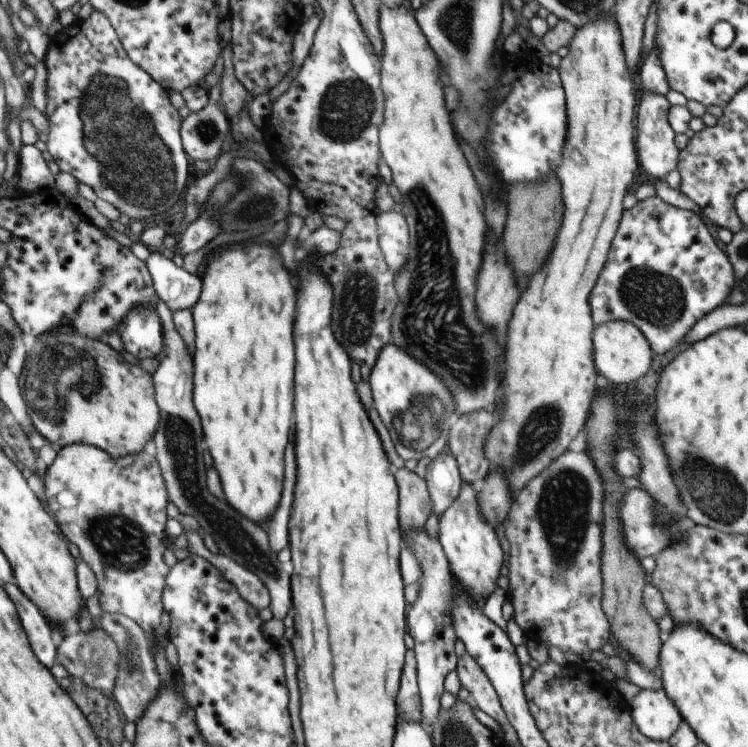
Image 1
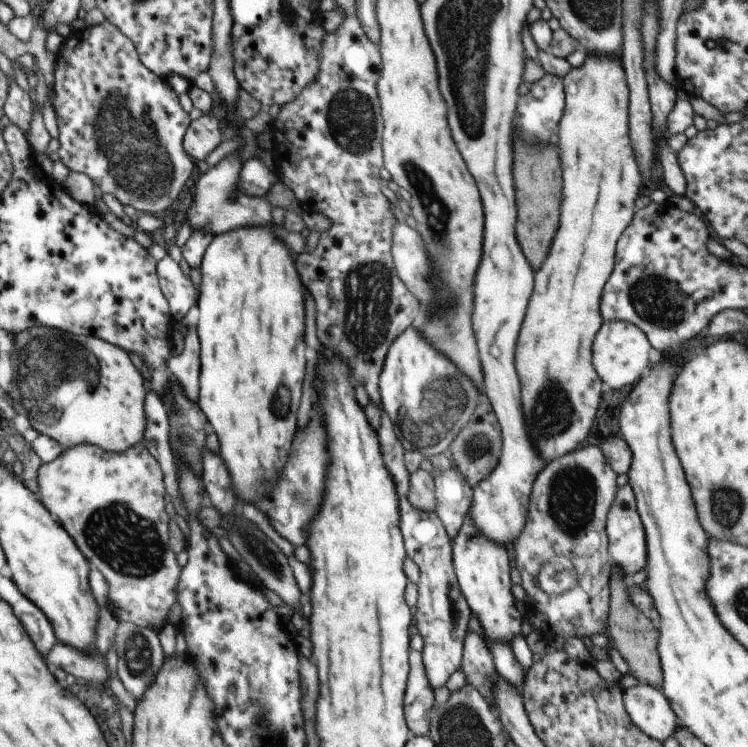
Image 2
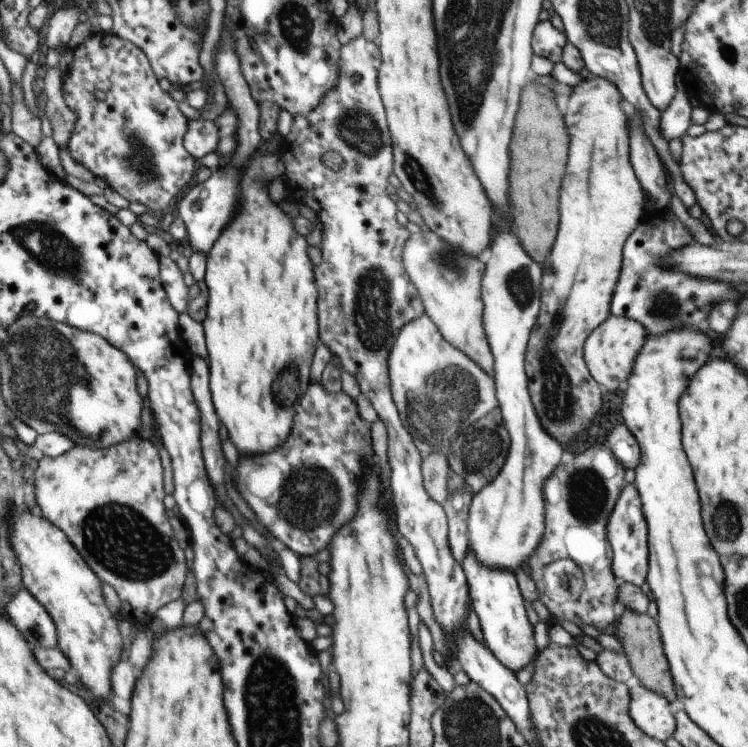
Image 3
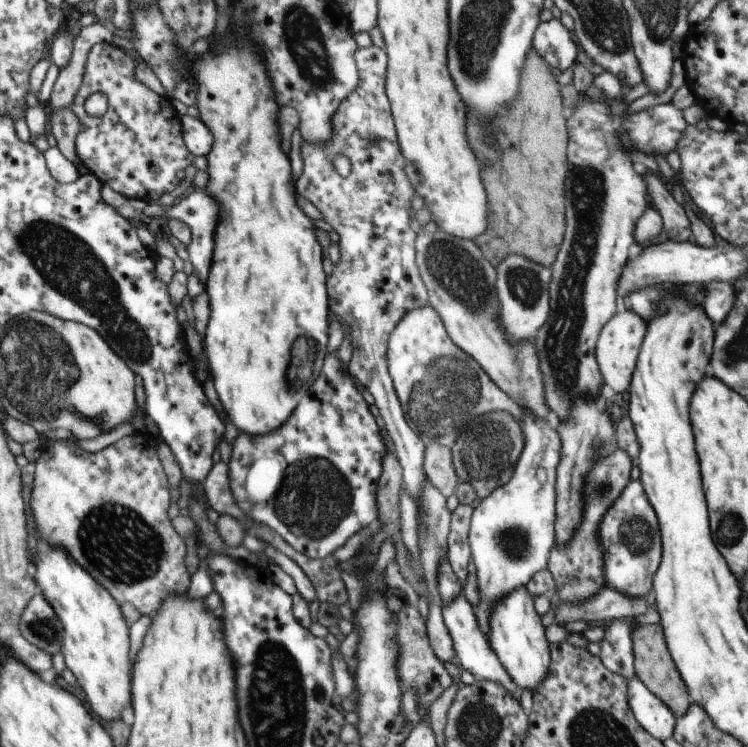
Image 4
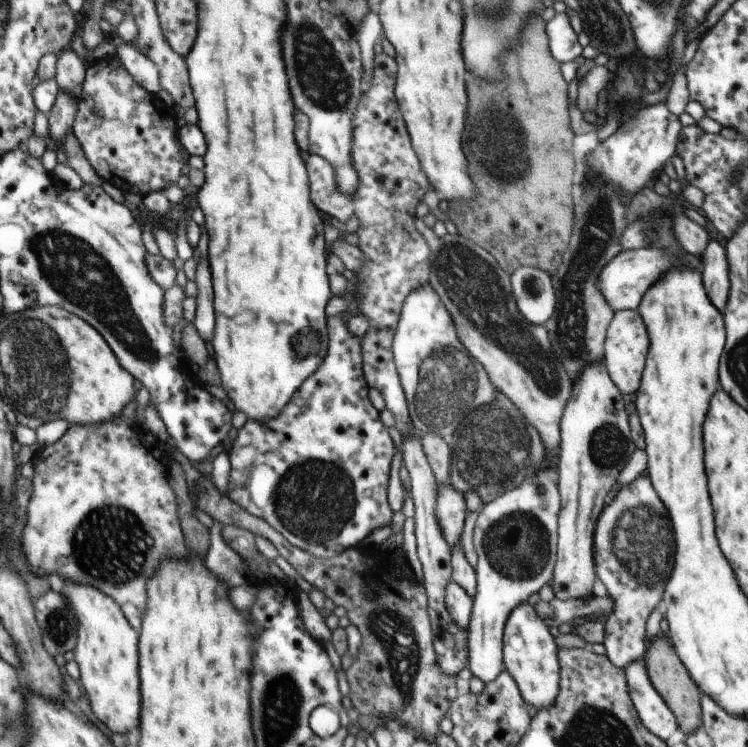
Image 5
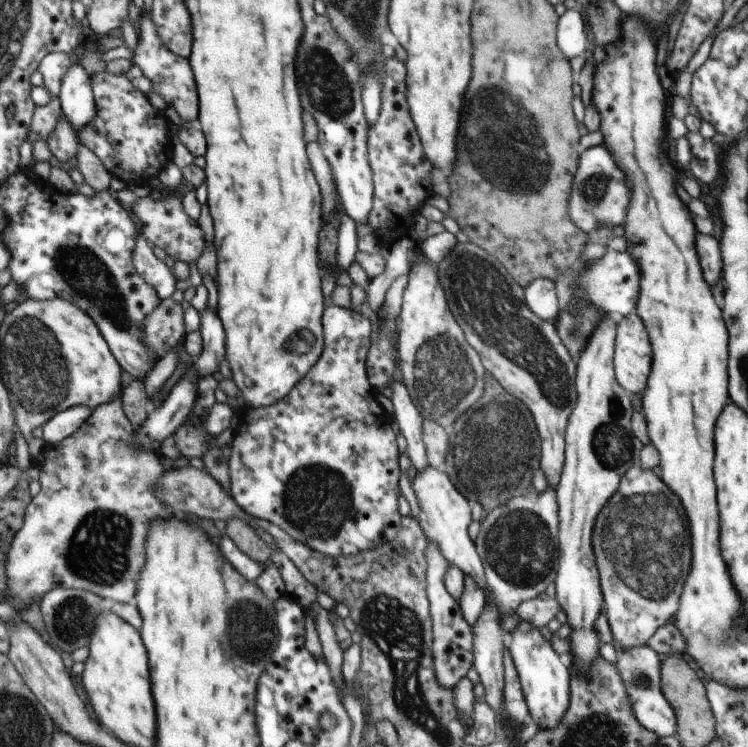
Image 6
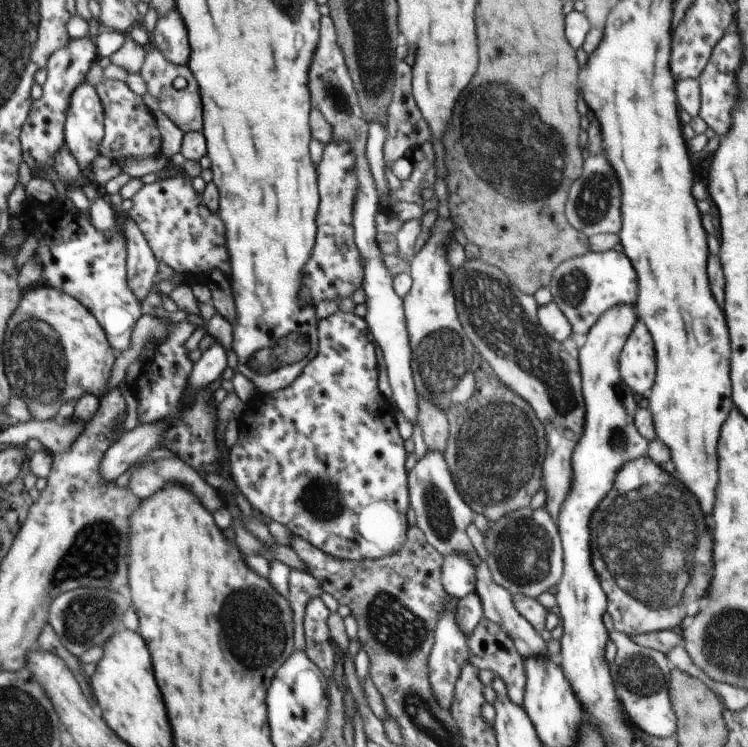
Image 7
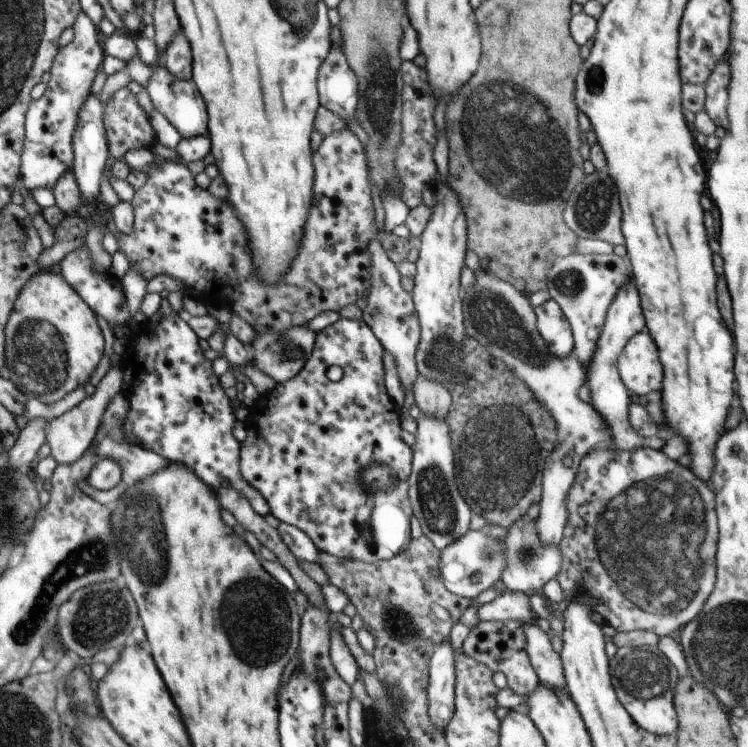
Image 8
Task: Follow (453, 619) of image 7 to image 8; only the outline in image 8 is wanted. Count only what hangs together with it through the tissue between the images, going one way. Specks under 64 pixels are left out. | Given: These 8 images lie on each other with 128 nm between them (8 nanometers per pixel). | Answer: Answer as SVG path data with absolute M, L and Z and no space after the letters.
M448 638L434 650L429 661L429 716L431 722L441 731L445 730L454 715L457 654Z

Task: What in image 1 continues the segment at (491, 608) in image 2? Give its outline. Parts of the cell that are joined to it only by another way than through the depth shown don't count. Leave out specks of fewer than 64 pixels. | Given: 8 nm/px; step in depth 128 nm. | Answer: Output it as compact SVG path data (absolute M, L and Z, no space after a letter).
M463 483L458 498L438 521L438 540L450 564L452 575L472 598L486 601L498 587L497 580L504 562L498 533L484 520L476 492L471 484Z

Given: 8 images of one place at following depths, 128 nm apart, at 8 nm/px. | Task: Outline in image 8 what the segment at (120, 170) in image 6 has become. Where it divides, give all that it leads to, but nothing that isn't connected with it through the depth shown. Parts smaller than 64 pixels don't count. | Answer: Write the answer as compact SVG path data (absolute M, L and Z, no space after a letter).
M127 88L115 91L103 108L103 124L107 133L107 150L114 159L120 159L133 149L153 149L155 133L146 112L140 108L136 96Z

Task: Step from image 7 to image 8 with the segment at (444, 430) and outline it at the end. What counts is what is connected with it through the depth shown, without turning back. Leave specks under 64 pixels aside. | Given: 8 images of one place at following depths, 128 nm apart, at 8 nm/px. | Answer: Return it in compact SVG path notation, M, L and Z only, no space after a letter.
M419 374L412 391L415 405L423 416L442 421L447 418L451 406L451 395L447 386L424 379Z

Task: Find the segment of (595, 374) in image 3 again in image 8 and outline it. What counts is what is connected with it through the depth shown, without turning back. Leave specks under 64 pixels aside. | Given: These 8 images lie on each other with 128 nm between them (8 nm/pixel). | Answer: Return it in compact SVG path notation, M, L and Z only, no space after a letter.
M641 331L628 340L617 366L622 382L632 394L646 396L660 390L662 364L658 360L658 348L648 332Z

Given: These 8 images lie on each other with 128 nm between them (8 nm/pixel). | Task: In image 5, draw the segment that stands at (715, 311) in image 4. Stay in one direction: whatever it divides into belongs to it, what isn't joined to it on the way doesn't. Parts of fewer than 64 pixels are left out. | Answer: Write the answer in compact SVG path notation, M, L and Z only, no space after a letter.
M710 234L709 240L706 250L702 252L702 258L704 258L702 280L704 280L704 288L706 288L708 298L712 300L712 304L720 312L724 312L726 300L728 300L728 292L730 292L728 260L726 260L724 246L720 242L716 242L716 236Z

